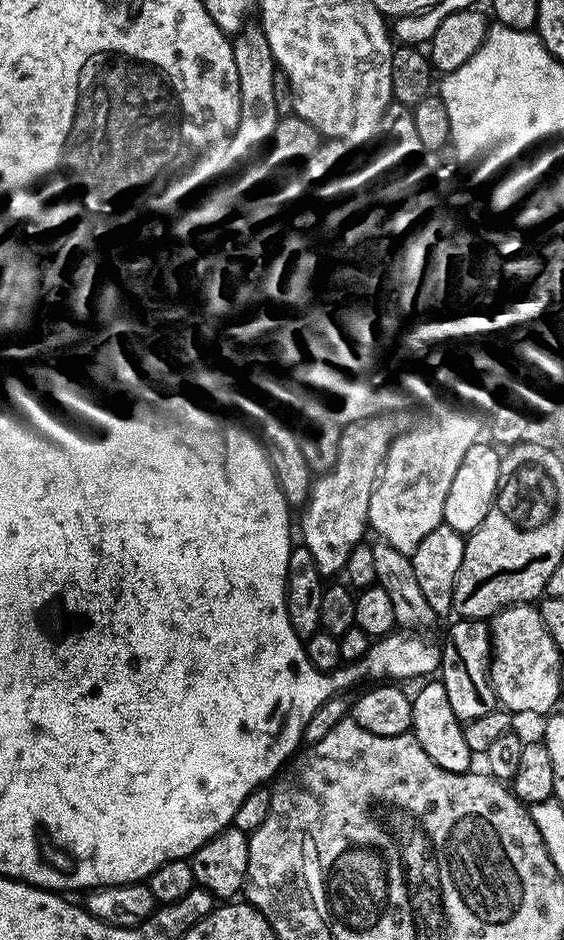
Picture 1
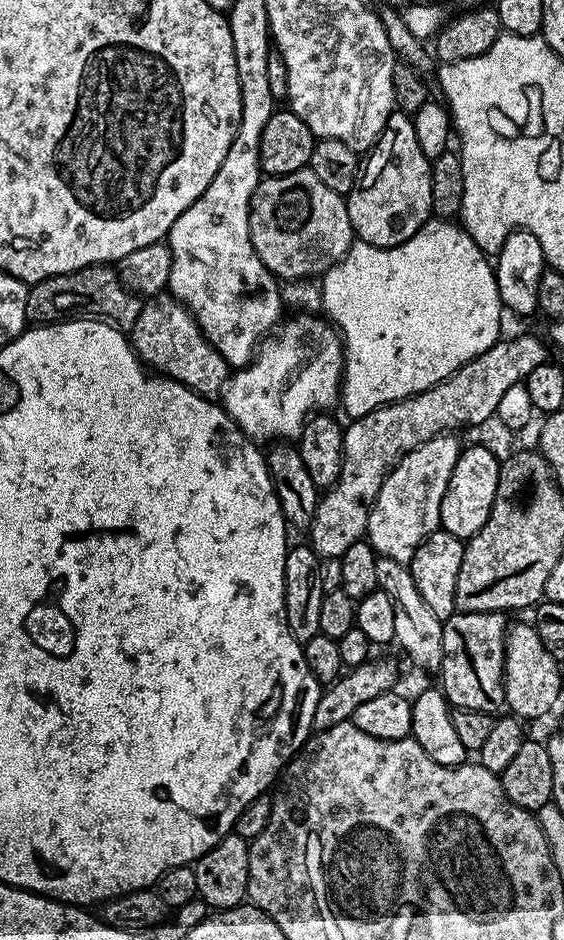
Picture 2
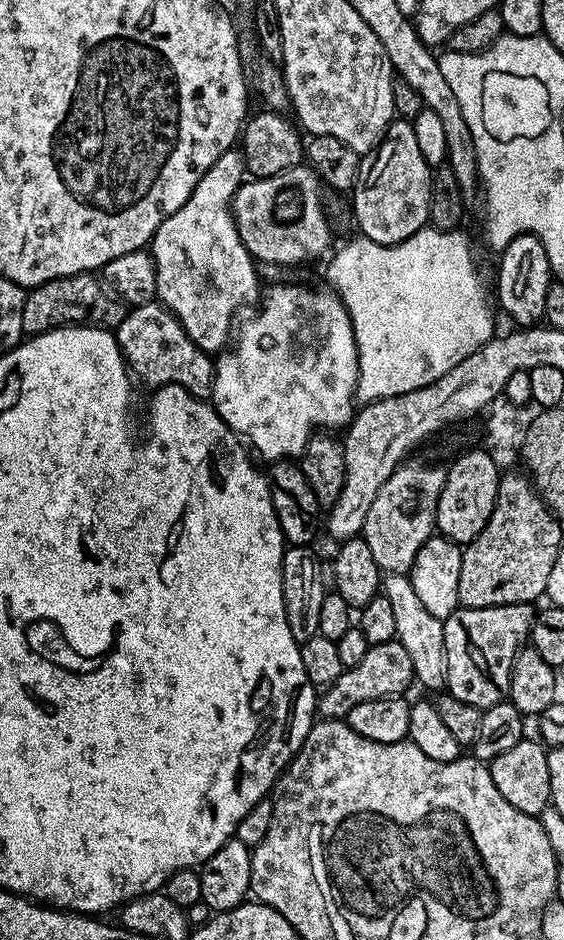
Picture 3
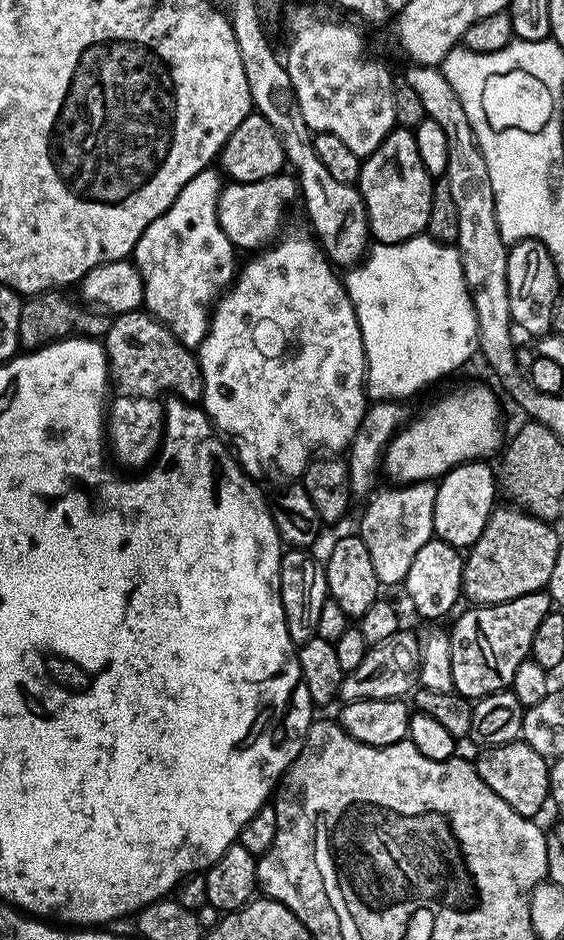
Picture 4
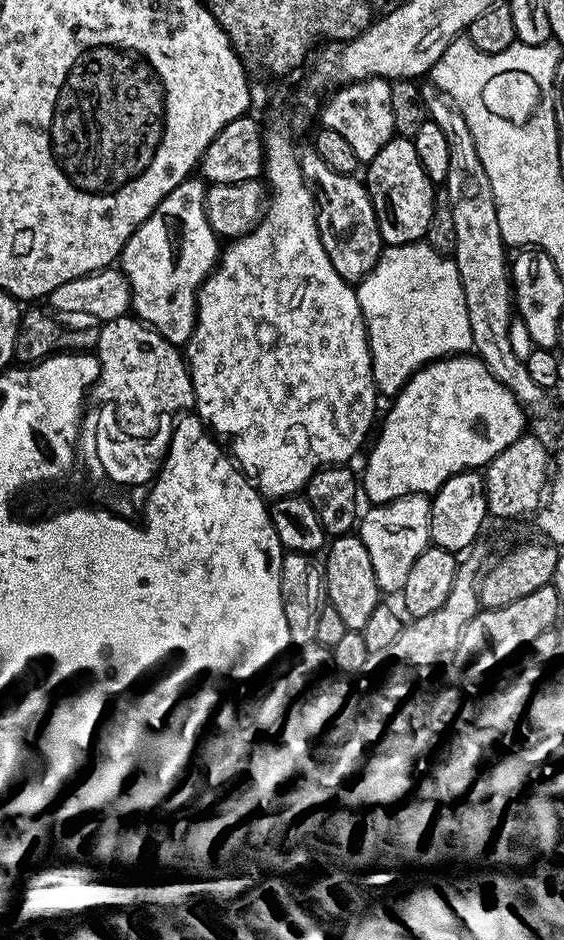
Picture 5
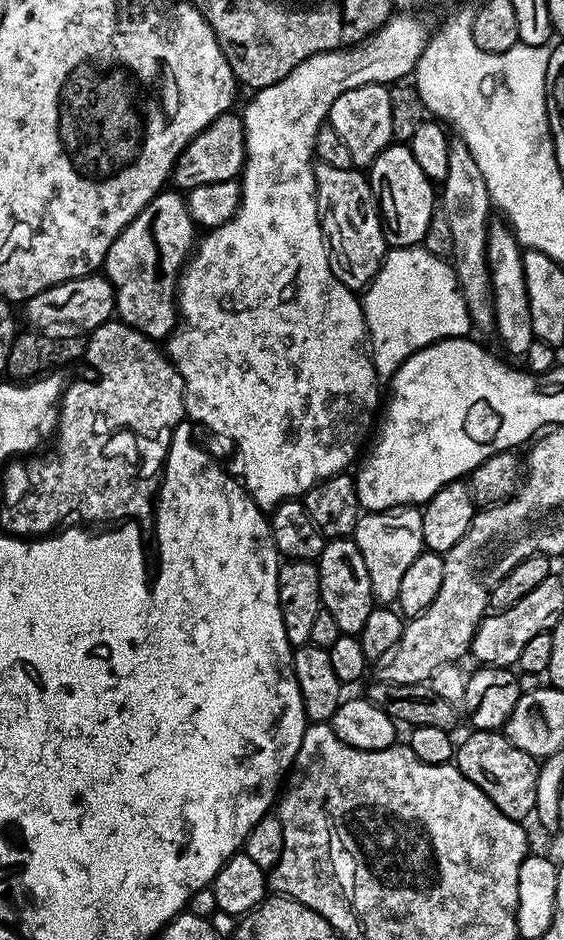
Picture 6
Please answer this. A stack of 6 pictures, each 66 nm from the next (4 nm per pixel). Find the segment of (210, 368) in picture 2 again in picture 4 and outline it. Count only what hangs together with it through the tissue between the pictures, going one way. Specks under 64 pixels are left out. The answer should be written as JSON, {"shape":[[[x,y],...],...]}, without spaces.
{"shape":[[[137,310],[119,313],[113,319],[110,330],[102,338],[108,353],[110,380],[114,392],[128,400],[148,400],[163,392],[172,392],[179,399],[196,402],[201,399],[204,383],[200,377],[198,356],[187,348],[151,312]]]}

